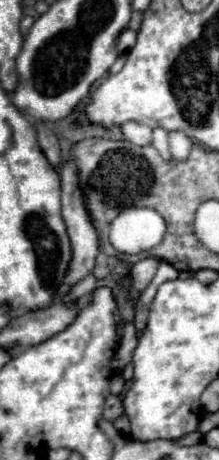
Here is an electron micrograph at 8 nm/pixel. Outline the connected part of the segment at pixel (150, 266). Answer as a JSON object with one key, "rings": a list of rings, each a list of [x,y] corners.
{"rings":[[[148,257],[148,259],[142,259],[138,261],[132,271],[130,271],[130,277],[132,277],[132,285],[128,289],[128,297],[130,299],[138,299],[140,293],[146,289],[146,285],[152,281],[152,275],[156,273],[156,267],[158,267],[160,259],[154,259],[154,257]]]}

